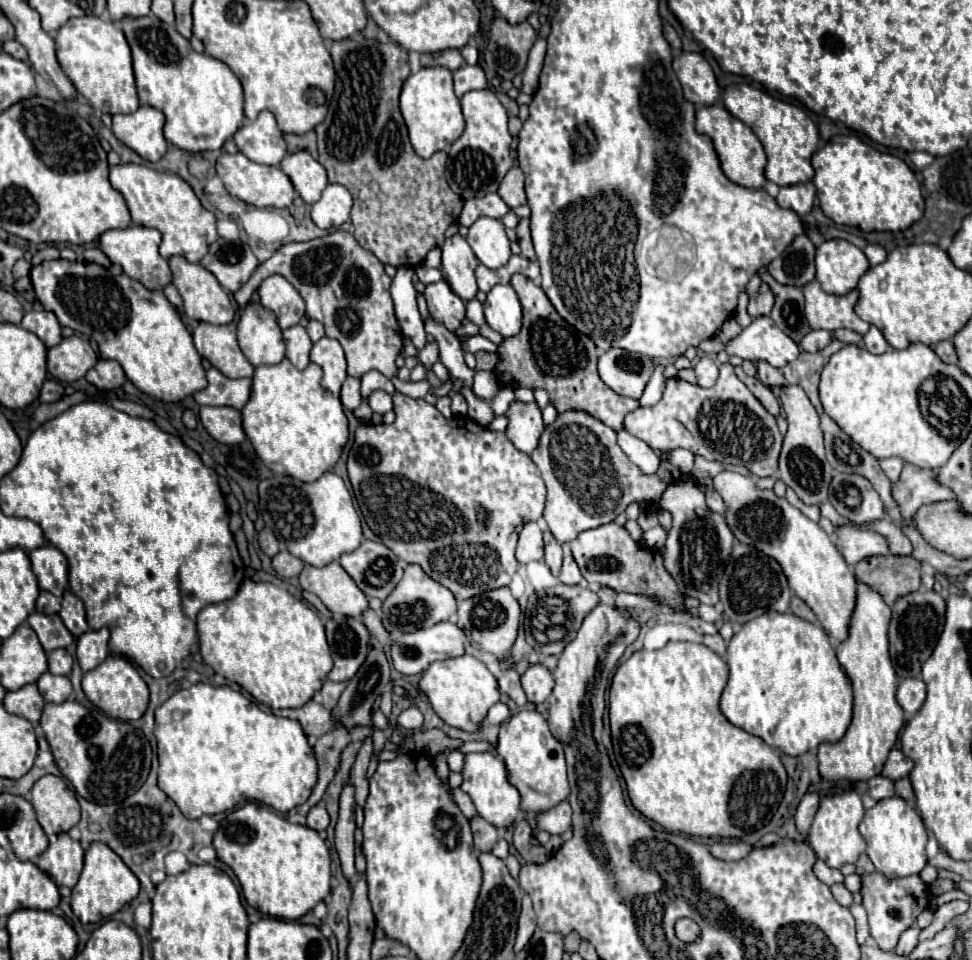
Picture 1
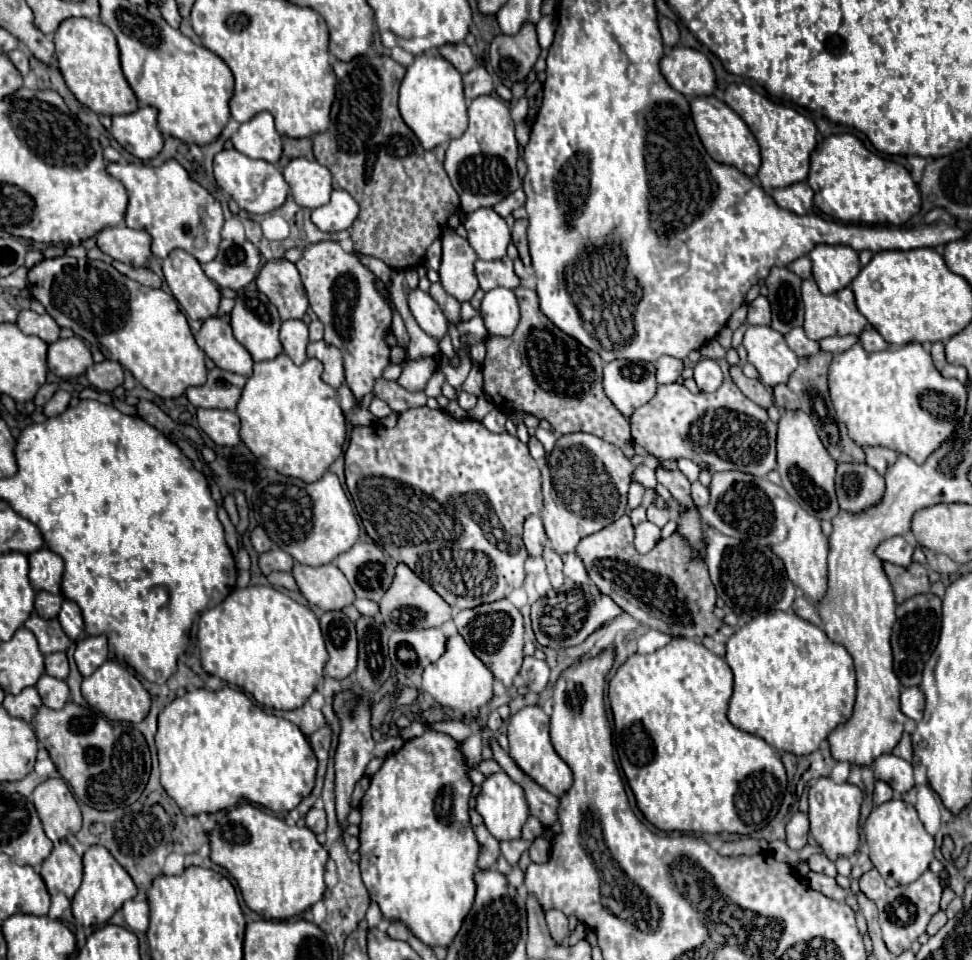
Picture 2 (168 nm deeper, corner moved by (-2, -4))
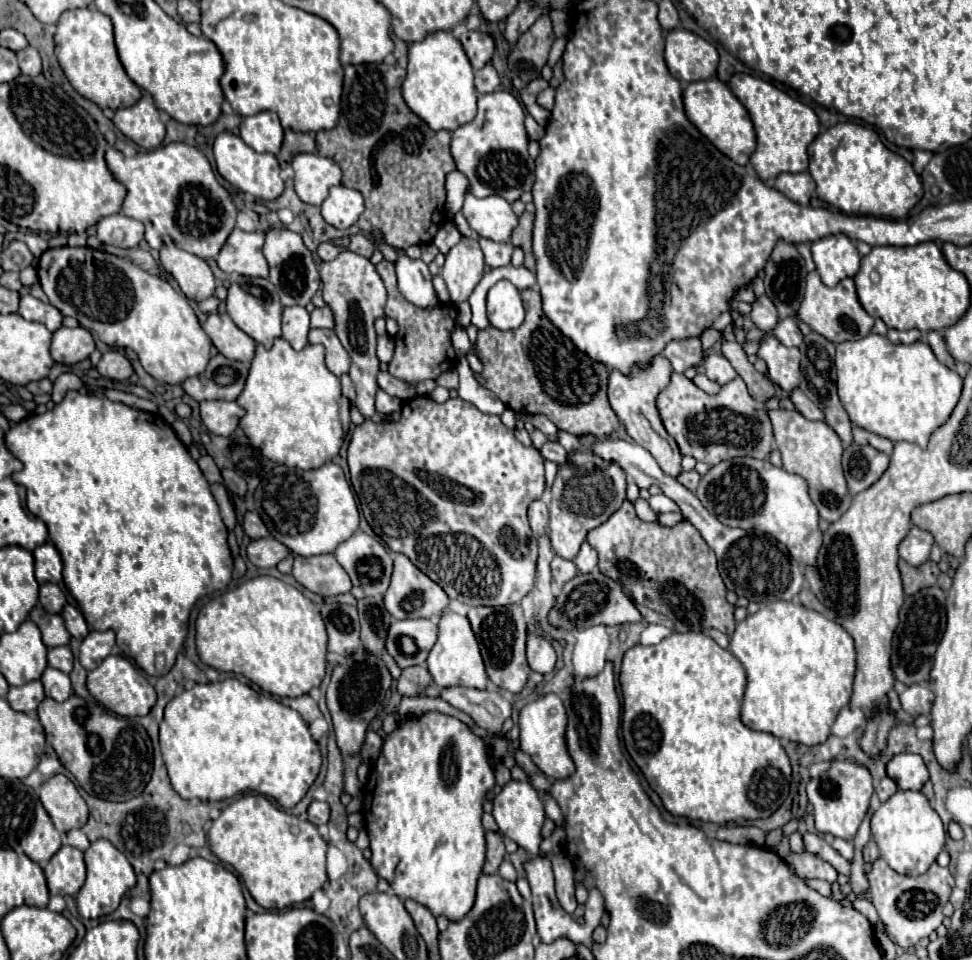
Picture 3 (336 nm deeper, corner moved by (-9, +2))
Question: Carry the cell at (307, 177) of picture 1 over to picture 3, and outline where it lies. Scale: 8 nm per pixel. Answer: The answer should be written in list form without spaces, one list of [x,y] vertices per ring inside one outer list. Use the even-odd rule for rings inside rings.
[[[298,154],[292,160],[294,188],[300,200],[306,204],[322,204],[332,186],[340,184],[340,166],[318,154]]]

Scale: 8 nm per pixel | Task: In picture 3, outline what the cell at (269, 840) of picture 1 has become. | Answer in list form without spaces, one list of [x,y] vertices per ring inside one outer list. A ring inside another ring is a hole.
[[[242,794],[226,810],[222,810],[222,814],[216,820],[212,820],[208,828],[208,842],[210,850],[242,876],[256,904],[268,910],[284,910],[292,904],[300,904],[308,900],[316,890],[320,890],[328,880],[326,876],[328,844],[318,834],[318,828],[308,820],[300,820],[298,816],[282,812],[262,794]]]

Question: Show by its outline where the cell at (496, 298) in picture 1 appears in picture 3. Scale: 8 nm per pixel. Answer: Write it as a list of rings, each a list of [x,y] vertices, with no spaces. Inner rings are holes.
[[[500,280],[488,290],[488,320],[500,330],[518,328],[524,322],[520,292],[508,280]]]

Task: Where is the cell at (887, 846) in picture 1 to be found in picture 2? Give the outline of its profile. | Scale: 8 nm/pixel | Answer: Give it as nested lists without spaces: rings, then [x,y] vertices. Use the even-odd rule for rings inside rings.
[[[893,798],[881,806],[875,806],[863,824],[863,834],[869,844],[869,858],[887,886],[899,886],[917,880],[933,860],[933,836],[927,834],[917,810],[901,798]]]

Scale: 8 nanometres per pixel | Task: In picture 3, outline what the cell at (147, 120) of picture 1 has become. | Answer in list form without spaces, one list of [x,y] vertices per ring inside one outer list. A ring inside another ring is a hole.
[[[144,94],[134,106],[118,108],[112,118],[114,126],[140,148],[158,148],[164,140],[166,128],[160,120],[160,112],[150,94]]]

